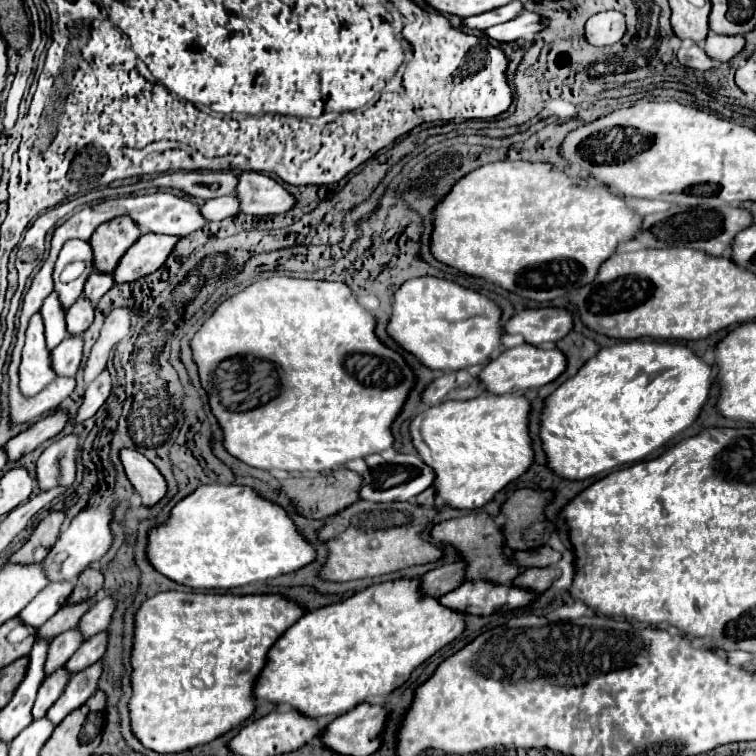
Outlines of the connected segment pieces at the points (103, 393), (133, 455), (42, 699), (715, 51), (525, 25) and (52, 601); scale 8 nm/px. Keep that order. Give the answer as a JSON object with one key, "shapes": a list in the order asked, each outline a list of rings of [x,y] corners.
{"shapes":[[[[107,369],[101,371],[101,377],[93,379],[89,385],[87,385],[87,391],[85,391],[85,401],[83,405],[79,407],[79,413],[75,417],[75,421],[85,421],[89,417],[93,417],[97,413],[97,409],[107,401],[111,393],[111,375]]],[[[123,449],[121,463],[131,485],[135,487],[135,491],[139,491],[143,507],[153,507],[165,497],[167,481],[145,455],[133,449]]],[[[61,665],[55,673],[51,673],[49,677],[45,677],[43,685],[39,687],[39,693],[37,693],[37,701],[35,701],[35,707],[33,707],[33,717],[43,717],[49,707],[59,699],[59,695],[63,693],[65,685],[69,683],[71,679],[71,673],[67,673],[65,665]]],[[[709,33],[707,39],[705,39],[705,51],[709,53],[709,57],[719,59],[719,61],[733,59],[737,53],[741,53],[743,47],[745,47],[745,37],[743,35]]],[[[523,11],[519,17],[489,27],[487,35],[499,43],[509,43],[509,41],[517,41],[517,39],[533,39],[539,31],[549,27],[549,19],[543,19],[539,13],[529,13]]],[[[59,581],[59,583],[49,583],[41,593],[37,593],[37,597],[23,609],[23,613],[19,615],[23,623],[33,625],[33,627],[41,627],[47,619],[51,619],[69,599],[73,591],[73,583],[71,581]]]]}

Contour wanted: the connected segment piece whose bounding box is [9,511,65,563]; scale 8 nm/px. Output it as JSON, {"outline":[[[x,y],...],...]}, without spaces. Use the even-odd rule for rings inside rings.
{"outline":[[[65,511],[49,513],[37,525],[37,529],[31,535],[31,539],[17,553],[13,553],[9,561],[13,561],[13,563],[43,561],[47,557],[47,553],[51,551],[51,547],[55,545],[55,541],[59,539],[59,531],[61,531],[63,521],[65,521]]]}

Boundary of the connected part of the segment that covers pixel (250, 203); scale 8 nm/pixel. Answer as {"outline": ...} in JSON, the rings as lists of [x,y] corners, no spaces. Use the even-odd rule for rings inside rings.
{"outline":[[[255,171],[241,173],[237,197],[241,197],[241,211],[249,215],[287,213],[297,205],[297,197],[285,191],[283,185],[269,175]]]}

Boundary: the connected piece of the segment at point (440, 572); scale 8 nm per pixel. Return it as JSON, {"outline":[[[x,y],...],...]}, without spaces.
{"outline":[[[465,561],[449,563],[449,565],[443,565],[443,567],[437,567],[429,573],[425,573],[421,577],[421,585],[423,585],[425,593],[439,599],[439,597],[451,593],[453,589],[457,589],[465,581],[465,571],[467,571]]]}

